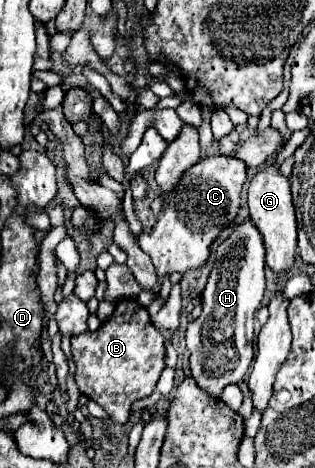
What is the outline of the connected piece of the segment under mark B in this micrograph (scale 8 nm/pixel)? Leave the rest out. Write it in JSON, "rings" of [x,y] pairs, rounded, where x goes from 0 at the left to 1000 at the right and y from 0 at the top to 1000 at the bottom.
{"rings":[[[397,641],[365,654],[365,667],[327,688],[308,709],[270,709],[225,722],[225,756],[238,769],[238,816],[276,850],[302,855],[359,902],[397,906],[416,885],[416,863],[473,846],[511,791],[524,786],[517,718],[479,692],[473,667],[429,641]]]}

